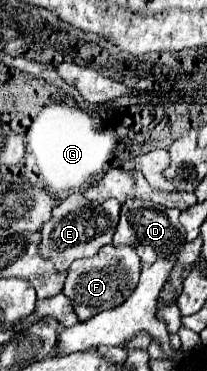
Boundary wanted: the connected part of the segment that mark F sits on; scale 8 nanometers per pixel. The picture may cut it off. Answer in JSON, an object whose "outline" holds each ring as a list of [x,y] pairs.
{"outline":[[[104,245],[100,253],[96,253],[94,257],[86,257],[70,265],[64,281],[64,295],[72,301],[78,319],[86,321],[96,313],[112,309],[122,301],[126,301],[130,293],[136,289],[138,275],[140,275],[140,257],[132,247]]]}

